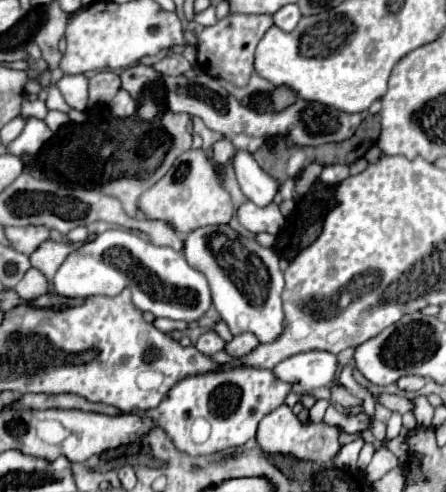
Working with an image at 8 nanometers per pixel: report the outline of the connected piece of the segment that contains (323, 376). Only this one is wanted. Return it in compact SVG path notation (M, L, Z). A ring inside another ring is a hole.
M306 351L292 355L274 367L278 379L294 383L294 393L328 387L336 379L338 359L328 351Z

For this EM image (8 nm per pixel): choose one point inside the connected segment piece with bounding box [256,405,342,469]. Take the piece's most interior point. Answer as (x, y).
(281, 431)

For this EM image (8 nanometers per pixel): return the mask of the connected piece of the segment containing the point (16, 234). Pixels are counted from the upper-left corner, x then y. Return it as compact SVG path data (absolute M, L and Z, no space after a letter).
M6 227L6 237L10 239L12 247L24 255L32 255L40 243L48 239L46 227Z

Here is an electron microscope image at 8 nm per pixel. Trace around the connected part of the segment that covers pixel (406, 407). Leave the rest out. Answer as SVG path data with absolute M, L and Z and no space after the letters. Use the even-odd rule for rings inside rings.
M380 393L374 397L374 401L378 401L380 405L388 407L390 411L398 411L398 413L408 413L412 411L412 401L400 395L388 395L388 393Z

